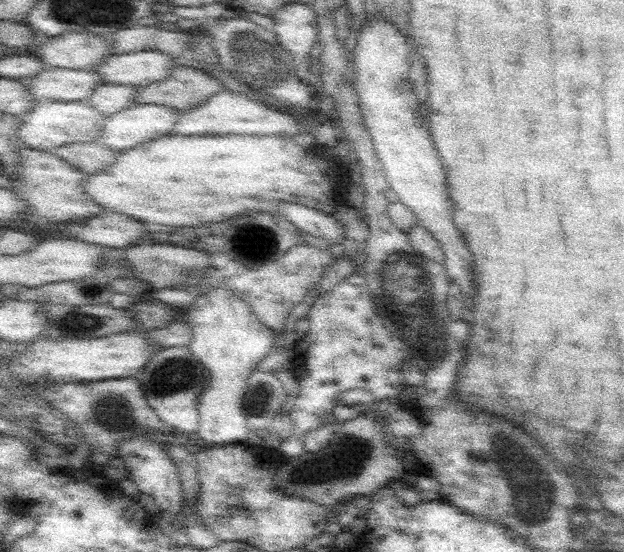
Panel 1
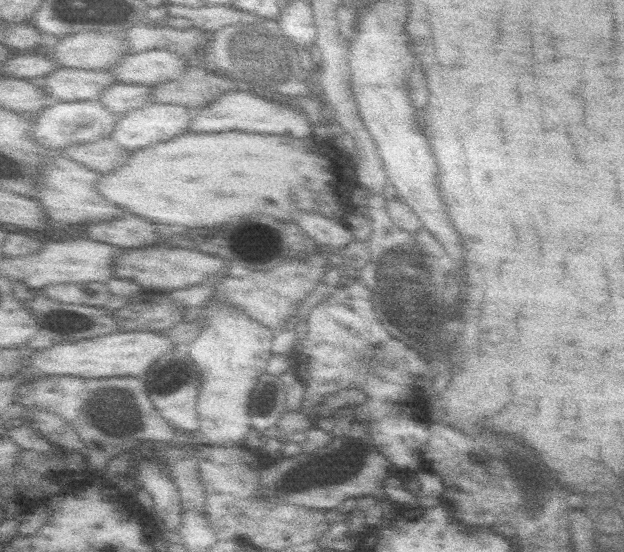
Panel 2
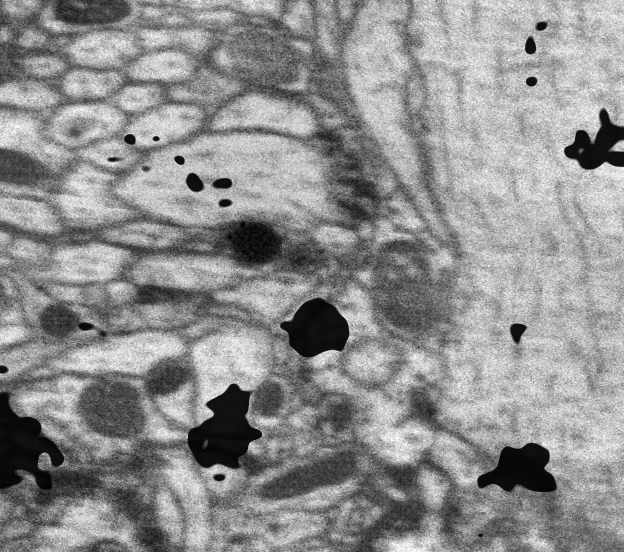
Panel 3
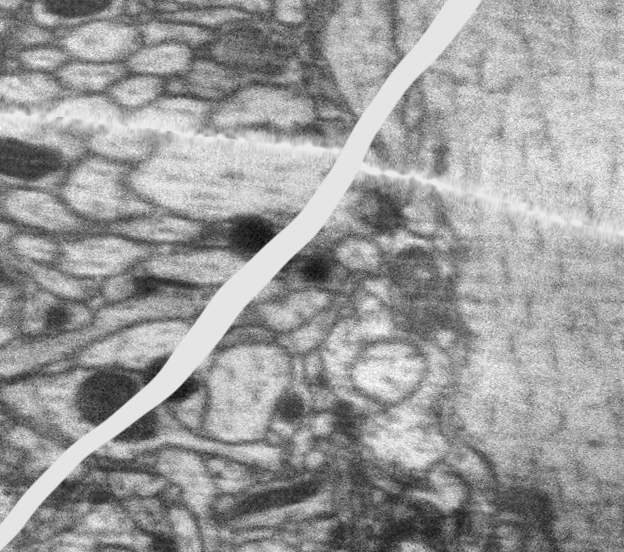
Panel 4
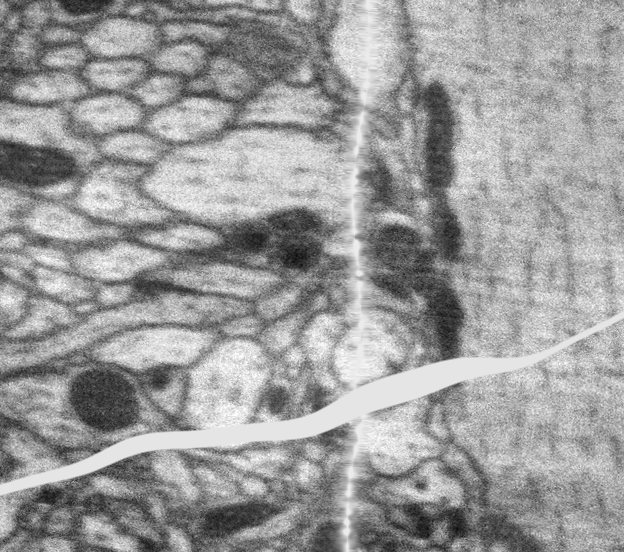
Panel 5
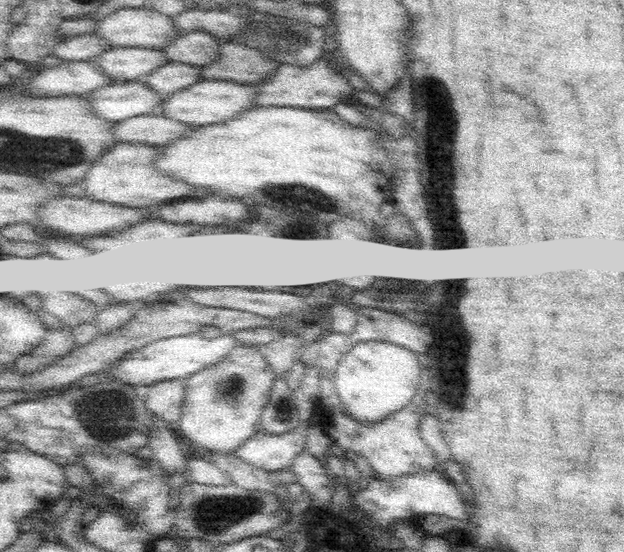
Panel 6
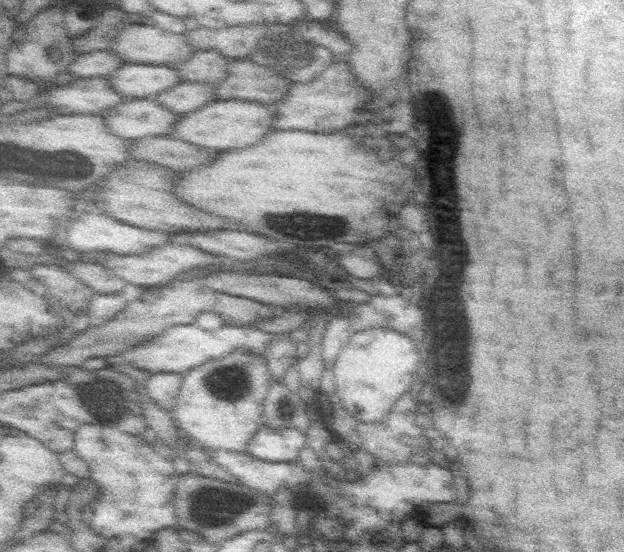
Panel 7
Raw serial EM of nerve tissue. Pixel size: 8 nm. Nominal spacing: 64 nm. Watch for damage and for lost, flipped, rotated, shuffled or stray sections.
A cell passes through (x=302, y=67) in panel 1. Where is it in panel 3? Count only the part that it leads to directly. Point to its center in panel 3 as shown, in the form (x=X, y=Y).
(x=300, y=17)

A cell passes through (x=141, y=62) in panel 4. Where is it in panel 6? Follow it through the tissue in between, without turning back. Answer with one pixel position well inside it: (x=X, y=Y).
(x=199, y=49)

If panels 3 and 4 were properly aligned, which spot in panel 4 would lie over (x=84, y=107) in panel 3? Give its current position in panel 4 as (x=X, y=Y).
(x=68, y=101)

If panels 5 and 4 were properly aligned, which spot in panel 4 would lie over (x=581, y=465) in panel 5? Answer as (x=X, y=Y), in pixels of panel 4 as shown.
(x=587, y=464)

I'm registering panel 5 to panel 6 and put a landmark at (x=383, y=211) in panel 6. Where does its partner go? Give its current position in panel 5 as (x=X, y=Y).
(x=380, y=209)

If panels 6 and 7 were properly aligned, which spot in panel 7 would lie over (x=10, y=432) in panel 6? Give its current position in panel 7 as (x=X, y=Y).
(x=9, y=416)

